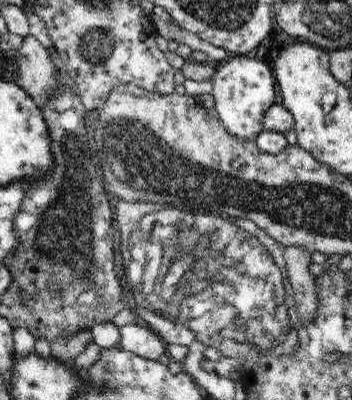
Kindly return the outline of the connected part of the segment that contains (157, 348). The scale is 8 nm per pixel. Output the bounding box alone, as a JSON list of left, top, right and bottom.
[119,324,164,359]

